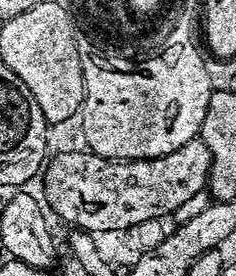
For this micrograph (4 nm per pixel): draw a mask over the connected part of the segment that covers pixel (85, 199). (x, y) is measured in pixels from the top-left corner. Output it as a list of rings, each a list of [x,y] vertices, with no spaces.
[[[200,137],[190,140],[176,151],[169,152],[168,155],[148,160],[113,161],[89,151],[81,152],[58,153],[55,157],[53,154],[44,166],[40,182],[42,181],[43,187],[46,188],[44,201],[52,213],[54,208],[55,215],[63,217],[70,223],[69,226],[86,230],[91,234],[116,228],[128,229],[148,219],[171,216],[172,211],[179,207],[180,203],[205,190],[209,182],[211,152]]]

